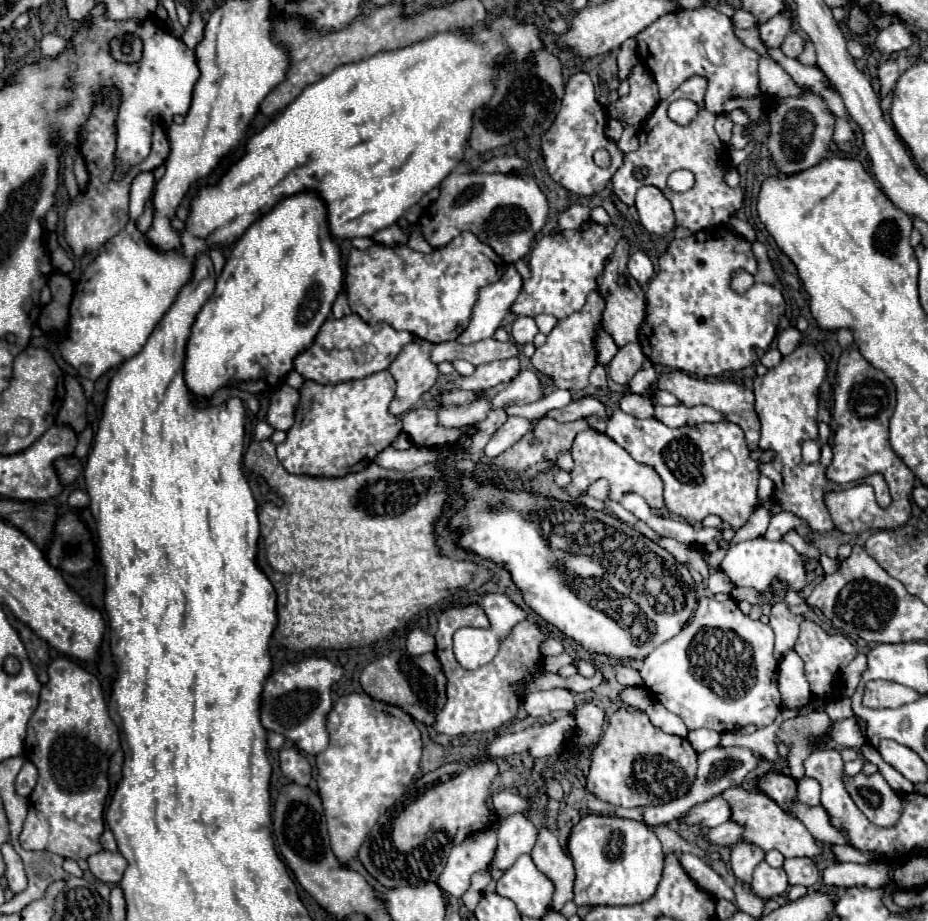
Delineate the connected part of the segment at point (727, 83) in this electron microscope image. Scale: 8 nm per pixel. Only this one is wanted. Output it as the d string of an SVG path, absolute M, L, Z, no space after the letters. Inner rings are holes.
M706 6L700 10L668 12L646 30L642 30L636 40L642 62L646 62L660 88L661 100L666 100L682 84L682 80L690 80L692 76L704 76L708 80L706 108L713 114L744 108L752 120L758 120L758 116L766 112L768 100L758 88L756 58L760 56L754 50L746 48L734 36L730 18L716 8Z

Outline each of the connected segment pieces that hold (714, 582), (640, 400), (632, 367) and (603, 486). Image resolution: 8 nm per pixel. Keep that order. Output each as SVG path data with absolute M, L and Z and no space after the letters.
M718 570L718 574L712 574L708 578L708 588L712 590L712 594L718 594L718 592L730 592L734 588L734 584L726 578L726 574L722 570Z
M626 394L620 400L620 410L636 416L636 418L652 418L654 416L654 406L650 402L648 396L640 396L640 394Z
M626 344L626 346L622 346L616 352L616 356L610 360L610 364L608 364L610 378L616 384L626 386L632 380L632 376L636 374L636 370L640 368L642 360L644 360L644 352L642 352L640 344Z
M598 480L594 482L590 488L588 488L588 494L594 496L596 500L606 500L608 498L608 484L604 480Z

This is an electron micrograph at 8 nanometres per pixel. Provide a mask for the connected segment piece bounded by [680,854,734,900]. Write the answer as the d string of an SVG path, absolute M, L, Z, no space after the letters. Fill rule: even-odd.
M682 854L680 858L684 870L690 874L690 878L706 892L710 892L716 898L726 898L726 900L734 900L734 892L732 888L720 878L720 874L716 874L702 858L694 856L694 854Z

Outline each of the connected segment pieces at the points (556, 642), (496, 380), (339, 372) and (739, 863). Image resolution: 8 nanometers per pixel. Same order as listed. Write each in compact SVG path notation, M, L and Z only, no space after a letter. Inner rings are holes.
M558 636L548 638L548 640L544 640L544 642L542 642L542 654L544 654L544 656L562 654L562 652L566 652L566 650L564 650L564 644L562 644L562 640L560 640Z
M518 358L496 360L496 362L480 364L472 376L468 376L468 378L458 378L458 380L446 384L442 390L464 388L464 390L480 392L480 390L492 388L492 386L496 386L496 384L506 384L506 382L510 382L518 372L520 372L520 360L518 360Z
M344 316L340 320L328 318L320 328L314 344L294 360L294 370L304 378L318 384L342 384L350 380L362 380L376 372L386 370L398 352L410 344L414 336L410 332L398 332L388 324L370 326L360 316Z
M738 840L730 848L730 864L732 864L732 870L734 870L736 878L740 878L742 882L750 882L752 880L752 870L762 860L764 860L762 848L754 846L754 844L746 842L746 840Z

